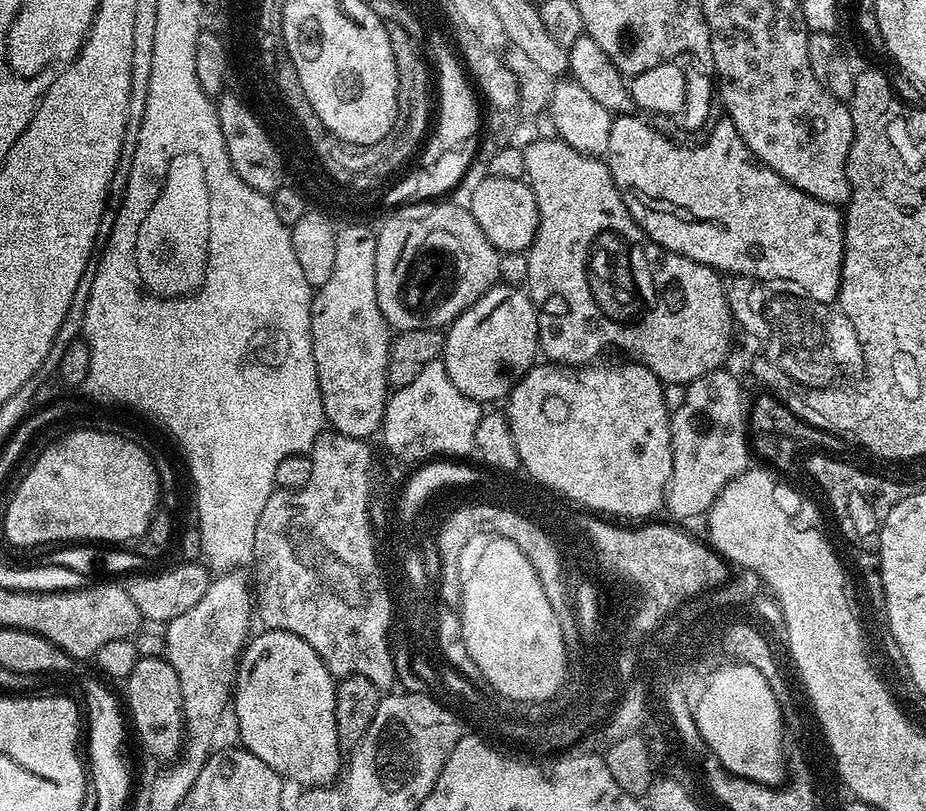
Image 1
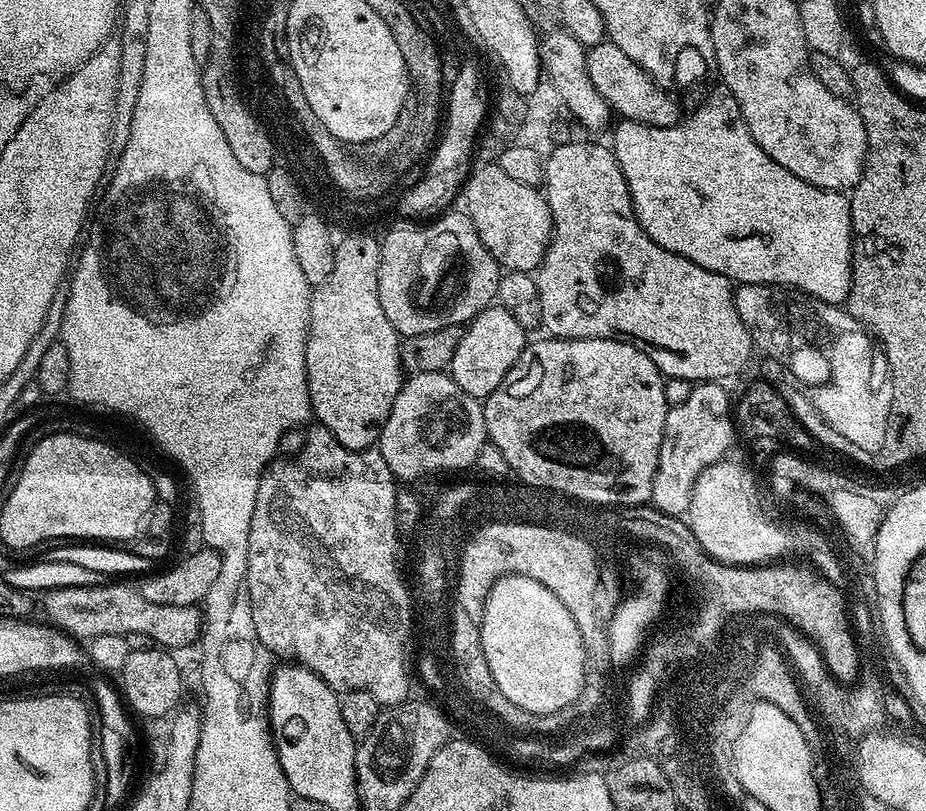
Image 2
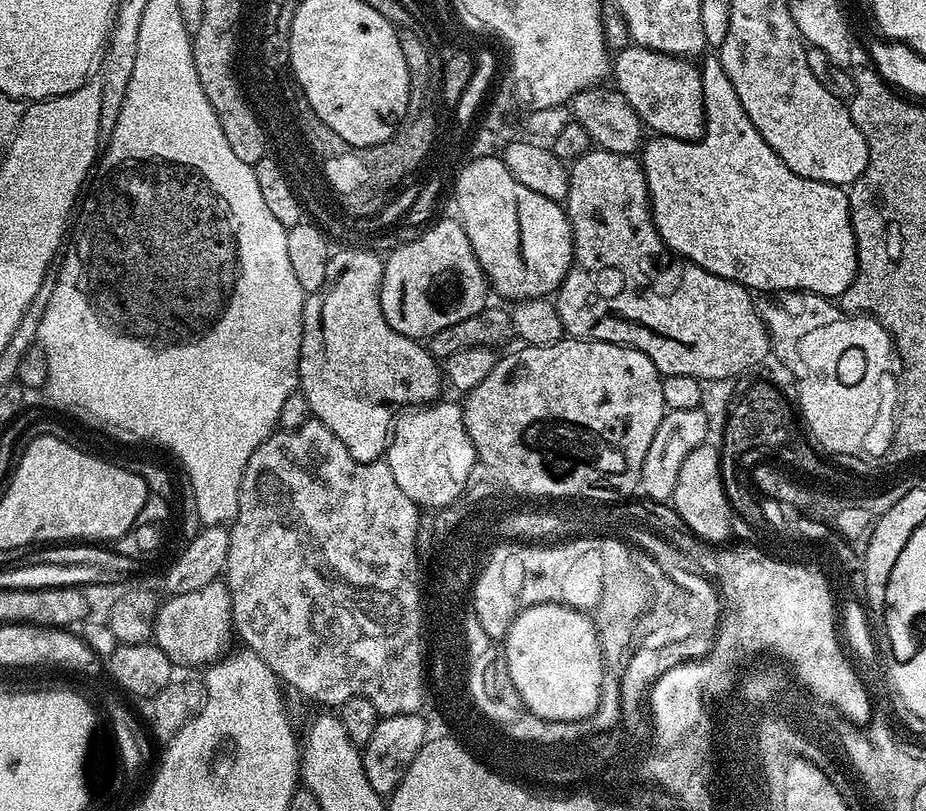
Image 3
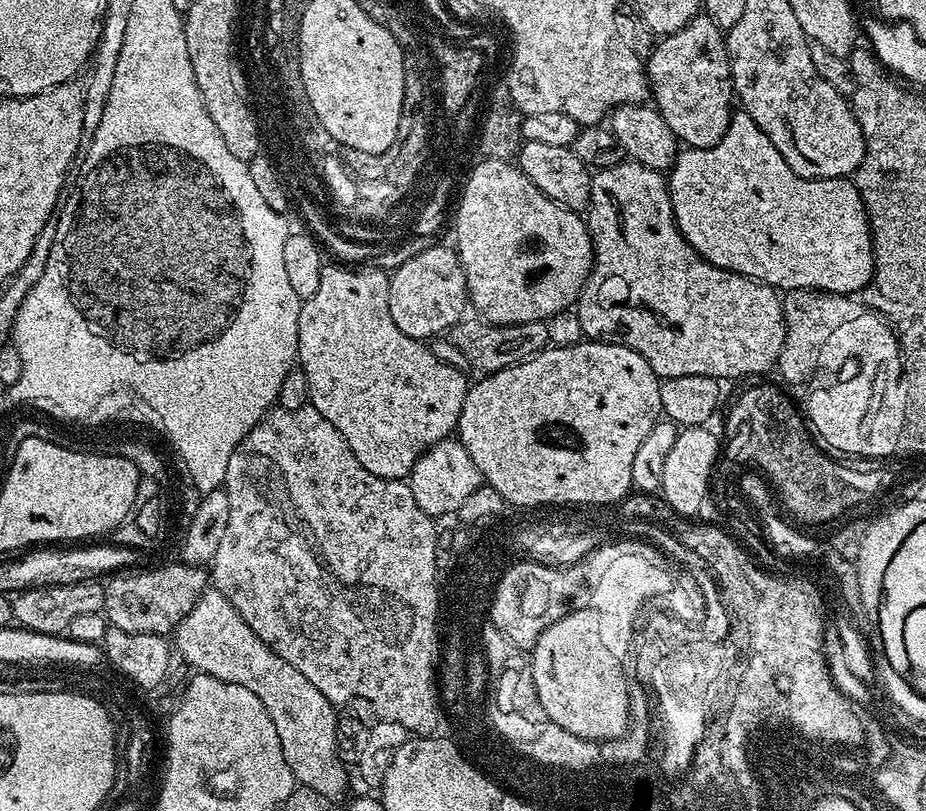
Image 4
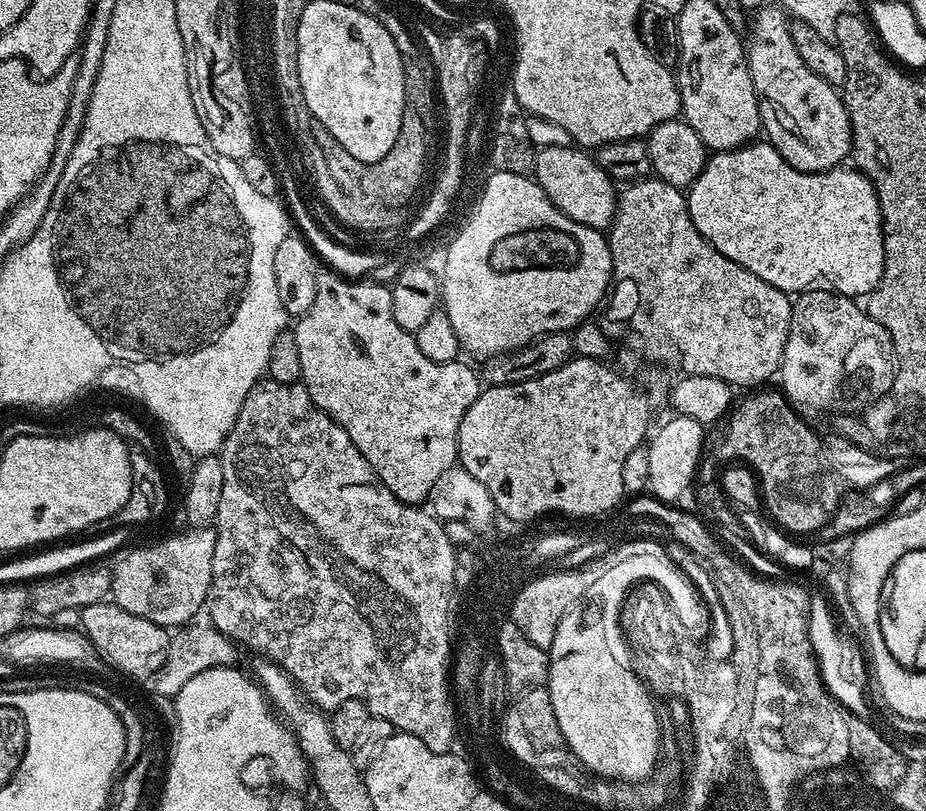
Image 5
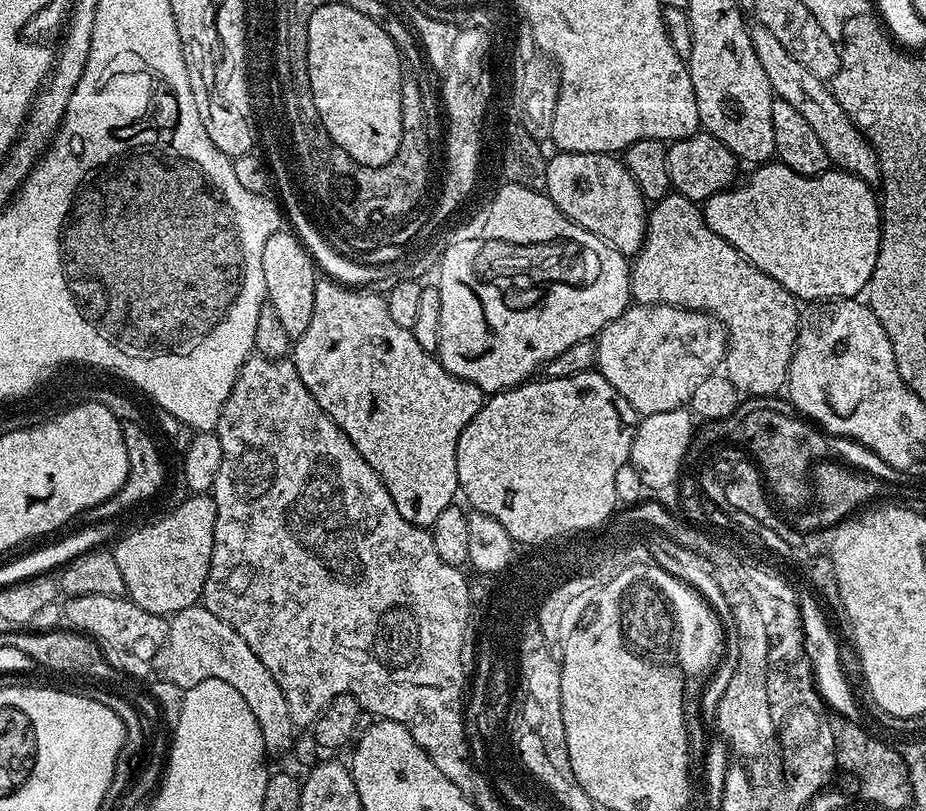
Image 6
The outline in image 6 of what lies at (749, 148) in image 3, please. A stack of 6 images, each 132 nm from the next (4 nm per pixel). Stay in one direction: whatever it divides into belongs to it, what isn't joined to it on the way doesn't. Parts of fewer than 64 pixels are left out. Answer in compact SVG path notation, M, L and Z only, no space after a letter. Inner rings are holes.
M779 162L759 165L753 172L756 173L744 185L741 183L739 186L733 186L727 192L719 192L711 196L710 199L703 201L702 211L710 230L714 230L714 234L726 238L726 242L730 242L730 246L734 246L734 250L738 250L751 264L758 266L758 270L770 274L770 278L774 278L774 282L778 282L792 296L796 297L797 301L819 302L822 300L859 297L872 280L872 275L876 269L876 259L880 253L882 208L878 203L877 193L876 196L872 193L873 187L869 183L860 180L858 176L853 176L846 171L829 170L820 173L819 176L803 176Z

